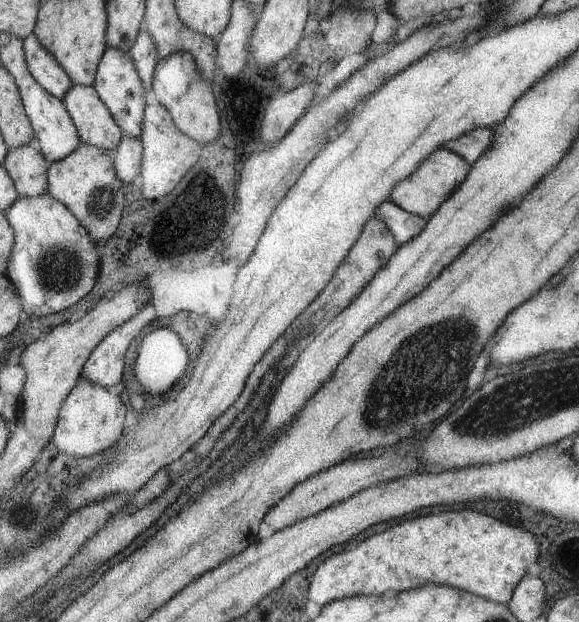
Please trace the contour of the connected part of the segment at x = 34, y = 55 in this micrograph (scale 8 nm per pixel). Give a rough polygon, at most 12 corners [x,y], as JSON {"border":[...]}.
{"border":[[33,32],[23,39],[37,83],[63,100],[74,84]]}

